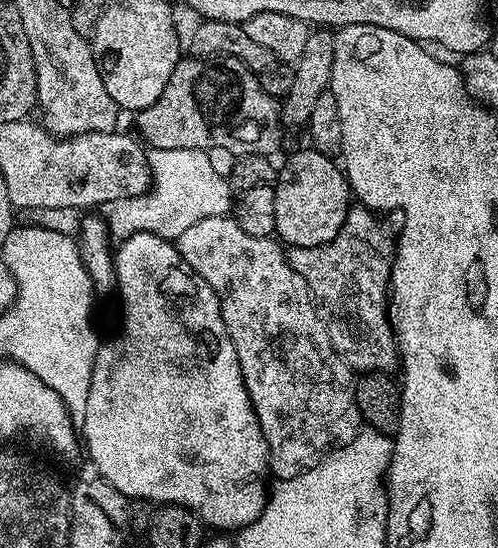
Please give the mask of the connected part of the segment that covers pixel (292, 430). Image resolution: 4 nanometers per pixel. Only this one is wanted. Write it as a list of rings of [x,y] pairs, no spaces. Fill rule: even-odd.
[[[225,215],[217,218],[201,218],[201,222],[196,222],[194,226],[189,226],[189,230],[185,230],[185,234],[179,236],[177,247],[181,258],[185,258],[185,262],[189,262],[189,266],[193,266],[196,274],[201,278],[205,278],[205,282],[209,282],[209,286],[217,294],[223,321],[229,330],[229,338],[233,342],[233,350],[237,350],[237,362],[241,366],[245,390],[249,394],[251,405],[257,414],[257,422],[261,426],[261,434],[265,434],[265,442],[267,443],[269,458],[271,459],[269,465],[270,475],[275,480],[297,478],[305,470],[316,468],[336,448],[353,442],[353,438],[361,427],[361,417],[355,401],[356,377],[353,375],[353,369],[333,350],[324,317],[321,315],[320,309],[312,297],[305,278],[301,274],[297,274],[297,270],[293,270],[284,245],[275,238],[257,238],[253,234],[245,234],[245,230],[241,230],[241,226],[234,218],[230,215]]]

